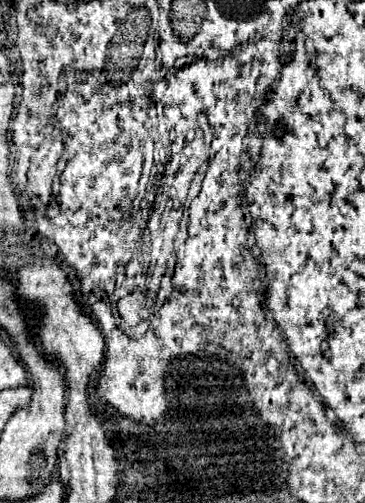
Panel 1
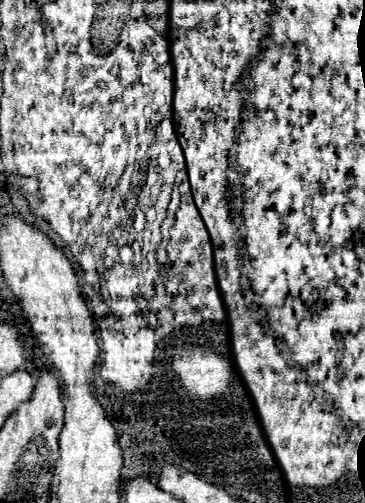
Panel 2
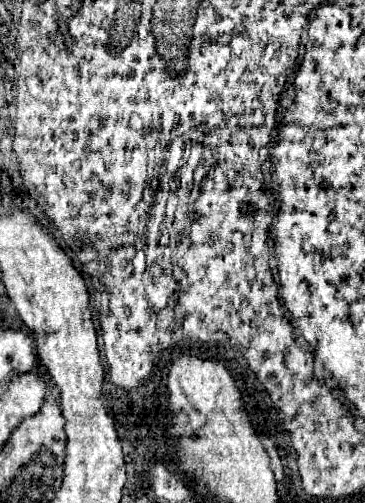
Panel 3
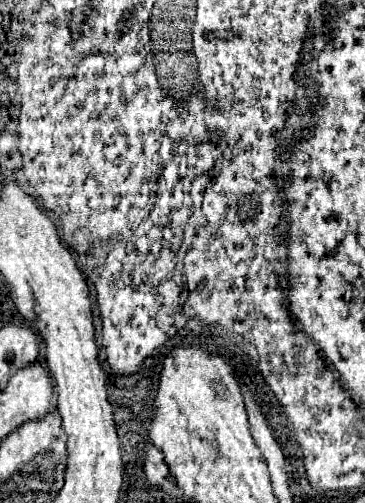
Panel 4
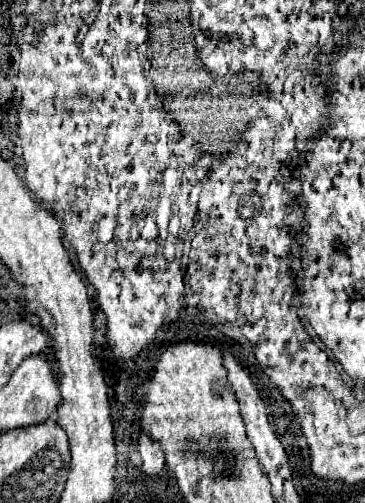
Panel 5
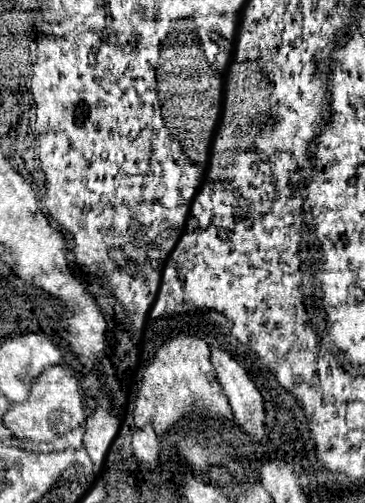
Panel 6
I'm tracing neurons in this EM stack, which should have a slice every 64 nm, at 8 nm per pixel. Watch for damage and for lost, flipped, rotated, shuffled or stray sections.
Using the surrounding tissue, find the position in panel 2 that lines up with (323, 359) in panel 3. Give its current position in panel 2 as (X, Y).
(301, 341)

